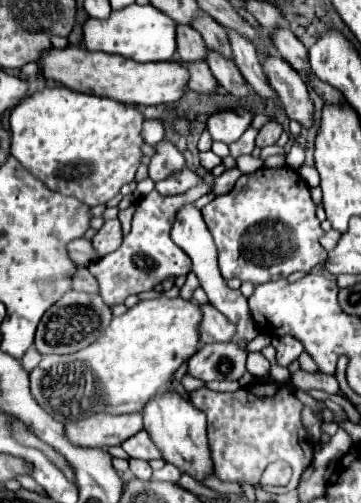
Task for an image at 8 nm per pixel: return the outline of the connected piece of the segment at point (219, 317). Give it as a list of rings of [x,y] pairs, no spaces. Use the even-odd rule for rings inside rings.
[[[201,306],[203,310],[203,320],[199,326],[199,334],[201,334],[201,344],[209,344],[209,342],[231,342],[235,328],[233,324],[219,312],[215,310],[215,306]]]

